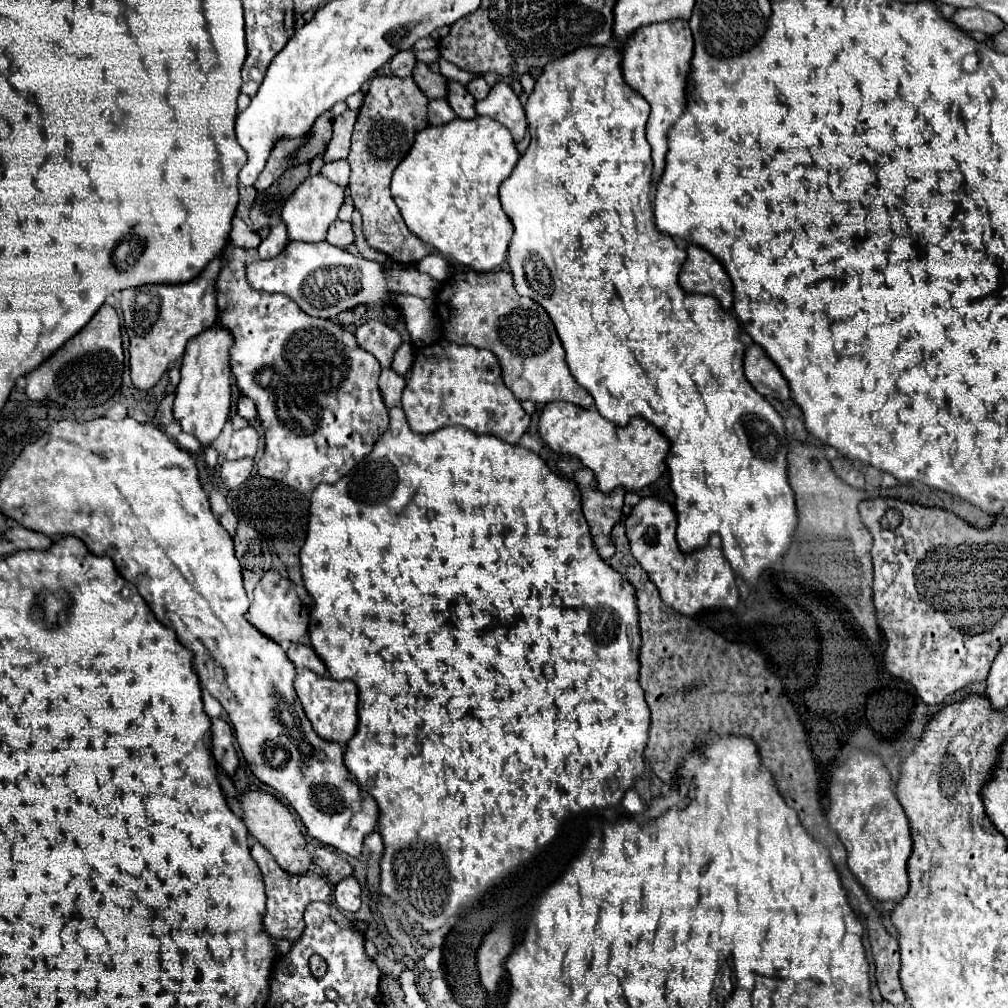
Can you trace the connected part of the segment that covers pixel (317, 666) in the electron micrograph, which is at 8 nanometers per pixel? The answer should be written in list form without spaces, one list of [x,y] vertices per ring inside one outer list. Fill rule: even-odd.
[[[291,645],[289,651],[287,651],[287,655],[289,655],[291,663],[297,669],[309,669],[309,671],[317,673],[319,677],[325,677],[327,675],[325,665],[321,663],[321,659],[317,657],[317,653],[309,645]]]

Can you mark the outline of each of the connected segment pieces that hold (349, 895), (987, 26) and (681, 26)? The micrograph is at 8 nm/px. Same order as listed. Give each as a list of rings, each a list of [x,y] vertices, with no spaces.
[[[355,877],[343,879],[333,889],[335,905],[339,909],[343,909],[343,911],[349,911],[349,913],[357,913],[359,911],[359,907],[361,907],[361,897],[359,895],[361,895],[361,887],[359,887]]]
[[[959,9],[953,17],[953,23],[963,31],[983,31],[987,35],[995,35],[1007,29],[1007,23],[1001,23],[997,15],[981,9]]]
[[[683,19],[661,21],[647,27],[639,27],[627,37],[623,49],[623,75],[629,87],[639,91],[651,105],[647,121],[647,141],[653,147],[653,181],[663,175],[667,153],[667,131],[679,119],[685,109],[685,75],[693,57],[693,37],[689,23]]]

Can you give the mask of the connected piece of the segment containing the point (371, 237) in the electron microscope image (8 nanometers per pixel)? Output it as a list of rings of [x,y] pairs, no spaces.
[[[375,77],[359,111],[351,153],[347,157],[351,163],[349,191],[355,209],[359,209],[363,215],[363,233],[367,243],[395,263],[419,263],[425,255],[435,251],[429,243],[421,241],[405,227],[405,221],[389,193],[393,169],[409,153],[415,133],[427,127],[427,103],[429,99],[411,77]]]

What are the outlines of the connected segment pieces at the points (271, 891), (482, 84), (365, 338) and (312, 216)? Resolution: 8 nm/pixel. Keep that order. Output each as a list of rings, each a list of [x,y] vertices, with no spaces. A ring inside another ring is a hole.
[[[255,843],[251,847],[251,855],[257,861],[261,873],[263,873],[263,881],[265,881],[265,893],[267,893],[267,915],[263,919],[267,933],[277,939],[277,937],[285,937],[291,943],[295,943],[295,939],[301,935],[305,923],[303,923],[303,911],[309,903],[313,901],[323,901],[323,903],[331,903],[331,887],[327,883],[327,879],[323,875],[317,873],[305,873],[305,875],[291,875],[287,871],[283,871],[277,861],[273,859],[273,855],[261,845]]]
[[[475,77],[475,79],[471,79],[469,83],[467,83],[467,91],[475,97],[475,99],[485,99],[485,95],[489,93],[489,85],[487,85],[487,81],[483,79],[483,77]]]
[[[383,321],[363,323],[357,329],[355,337],[357,337],[357,343],[365,351],[375,355],[375,359],[381,363],[383,369],[391,367],[393,353],[401,347],[401,335],[395,329],[391,329],[389,325],[385,325]]]
[[[313,175],[309,177],[305,183],[301,183],[301,187],[297,187],[297,191],[285,201],[285,207],[281,211],[281,219],[287,225],[289,231],[289,239],[291,241],[305,241],[305,243],[317,243],[323,241],[327,237],[327,229],[329,225],[337,219],[337,211],[343,205],[345,199],[345,189],[329,179],[325,179],[323,175]]]

